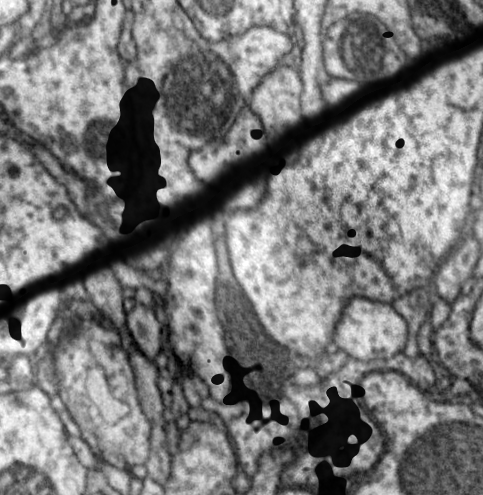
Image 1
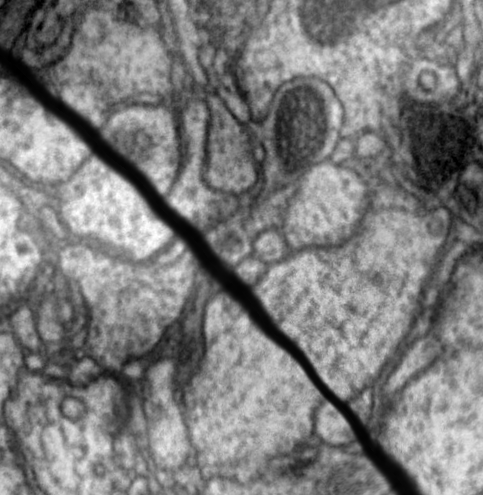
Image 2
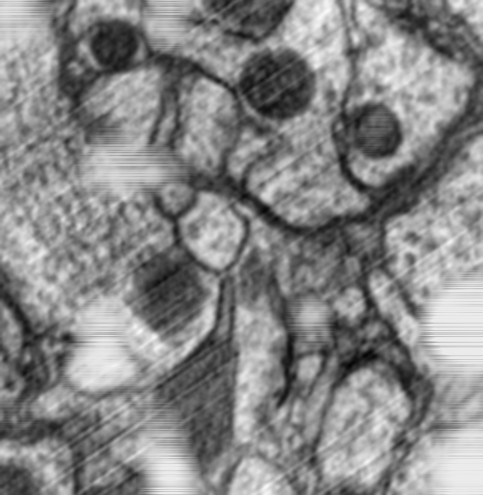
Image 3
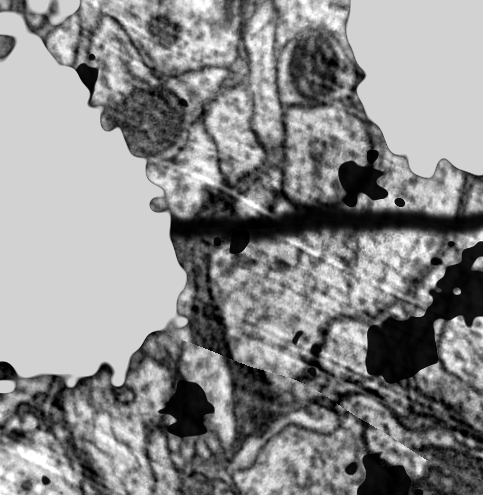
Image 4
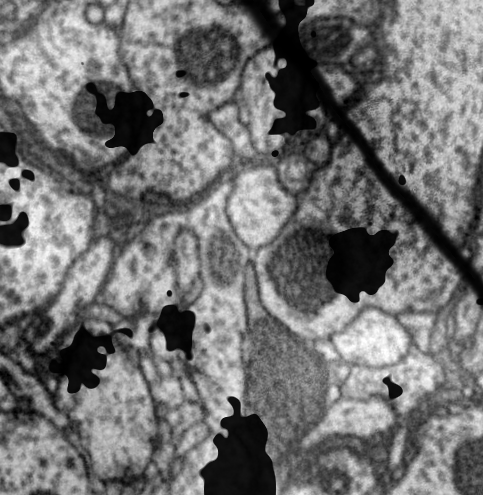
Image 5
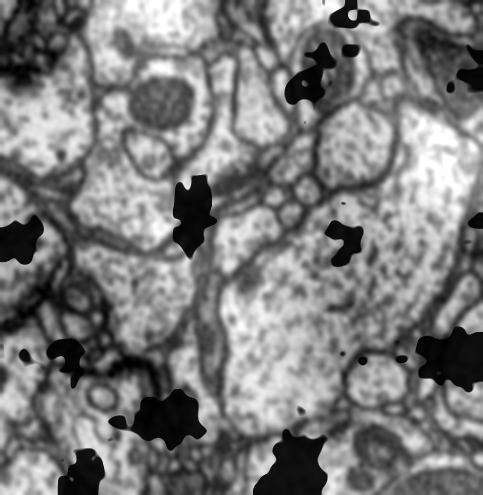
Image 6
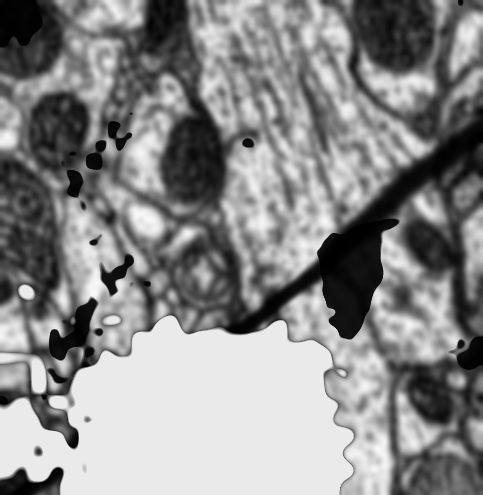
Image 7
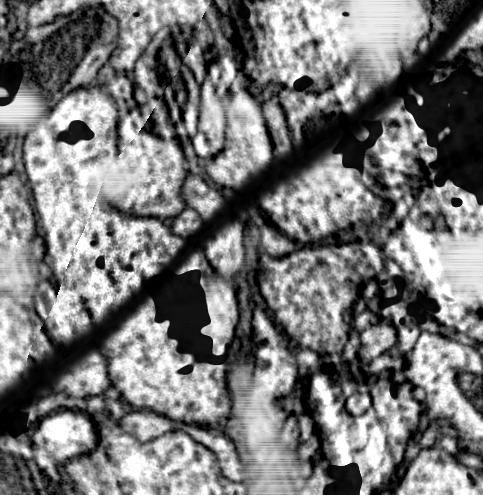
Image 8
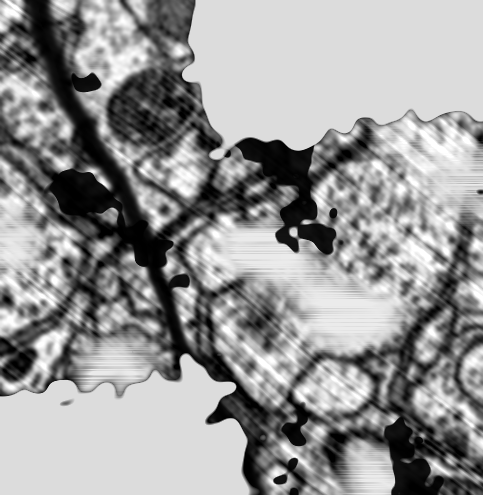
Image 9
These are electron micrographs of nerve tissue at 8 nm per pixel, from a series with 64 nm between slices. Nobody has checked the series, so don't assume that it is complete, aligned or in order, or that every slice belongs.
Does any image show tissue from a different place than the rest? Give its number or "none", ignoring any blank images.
7

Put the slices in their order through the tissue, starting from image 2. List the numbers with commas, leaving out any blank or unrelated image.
2, 6, 8, 4, 1, 9, 3, 5

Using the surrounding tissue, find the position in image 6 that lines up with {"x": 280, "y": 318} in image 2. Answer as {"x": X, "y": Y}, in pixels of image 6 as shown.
{"x": 326, "y": 261}

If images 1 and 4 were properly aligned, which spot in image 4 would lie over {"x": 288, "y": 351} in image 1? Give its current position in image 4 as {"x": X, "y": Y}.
{"x": 295, "y": 389}

